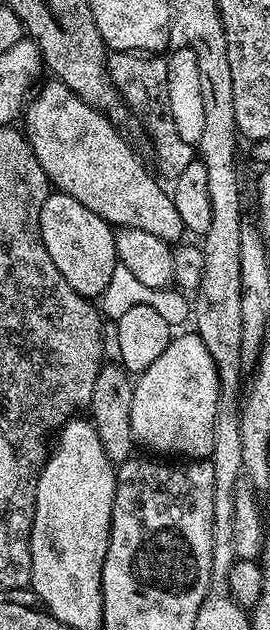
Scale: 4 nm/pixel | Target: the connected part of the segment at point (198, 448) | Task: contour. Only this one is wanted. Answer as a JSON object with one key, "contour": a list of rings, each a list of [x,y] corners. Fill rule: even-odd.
{"contour":[[[195,332],[177,333],[166,352],[135,379],[134,404],[130,404],[132,437],[137,443],[157,450],[160,456],[204,460],[214,448],[214,412],[218,408],[220,385],[216,365],[206,344]]]}

